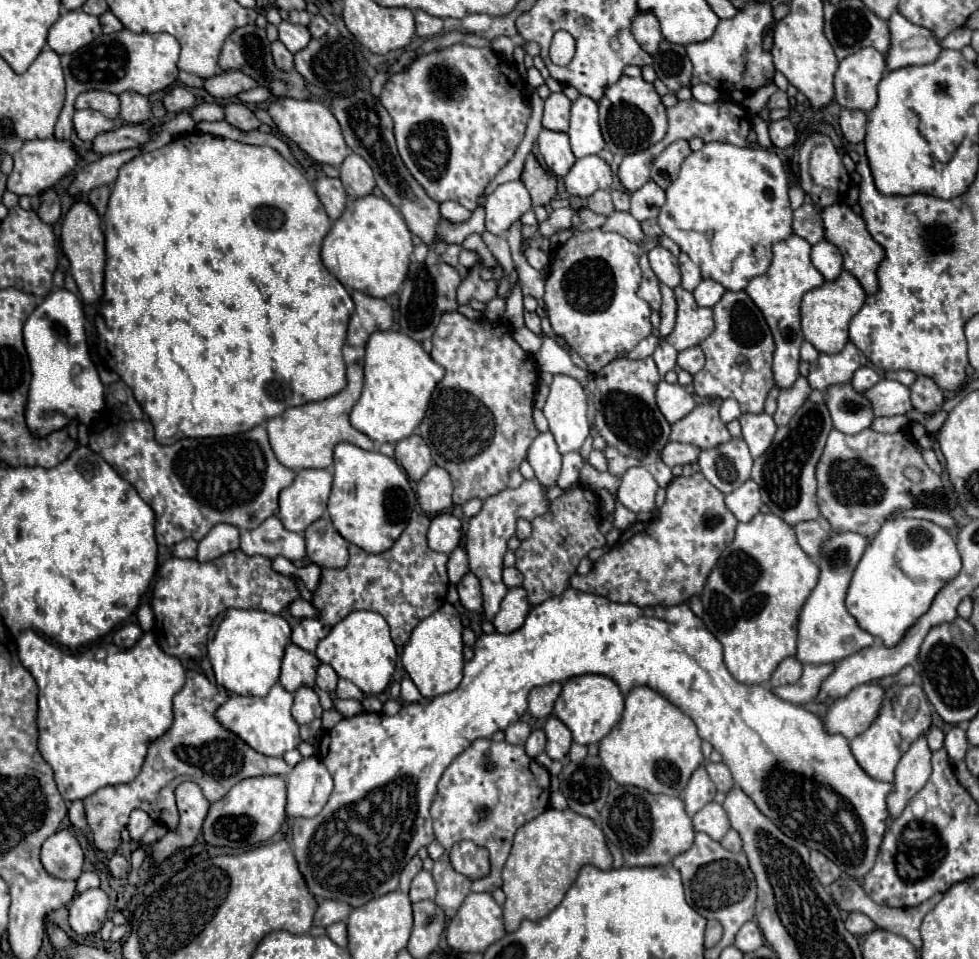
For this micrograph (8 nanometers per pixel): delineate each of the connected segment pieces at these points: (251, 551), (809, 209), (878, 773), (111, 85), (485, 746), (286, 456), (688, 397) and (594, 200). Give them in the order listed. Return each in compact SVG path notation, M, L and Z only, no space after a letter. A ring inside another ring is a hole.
M269 517L259 527L241 533L241 551L251 557L263 555L273 559L283 555L297 561L305 557L305 539L303 533L287 531L277 517Z
M805 203L793 213L793 233L803 237L807 243L815 245L823 239L823 223L819 217L819 209Z
M891 683L885 689L883 709L875 717L871 727L865 733L851 739L851 753L867 775L871 775L877 781L893 783L895 767L901 759L899 745L909 745L917 735L921 735L929 727L931 727L931 705L929 705L929 699L927 699L925 691L921 689L921 685Z
M127 29L111 35L101 35L87 47L61 57L65 85L67 85L67 99L65 107L59 115L55 125L55 139L69 141L73 133L73 103L75 97L83 91L103 89L109 93L123 93L135 91L141 95L151 95L155 91L163 91L177 81L177 59L179 59L179 43L167 33L131 33Z
M477 739L469 749L465 749L443 773L439 781L437 797L431 805L435 839L443 845L445 855L435 861L431 871L437 883L435 903L443 909L447 919L455 915L463 899L473 891L491 893L501 887L501 869L511 851L515 831L519 827L519 809L523 809L523 821L531 821L549 807L549 771L537 765L525 755L523 747L509 745L505 741L493 743L491 739ZM461 839L473 841L487 847L491 871L479 879L465 879L449 863L449 851Z
M349 365L347 367L347 387L319 403L305 403L299 407L287 409L283 415L267 421L267 433L273 447L273 453L279 463L283 463L287 469L299 471L299 469L325 469L333 463L333 447L341 441L353 443L361 449L373 451L375 443L361 431L353 429L349 423L349 411L357 403L363 387L363 369L361 365Z
M665 379L659 381L659 385L657 385L655 401L669 423L683 419L695 407L693 395L683 385L667 383Z
M595 191L589 199L587 199L587 207L595 213L601 213L601 215L611 215L615 209L613 209L613 203L611 203L611 195L609 191Z

